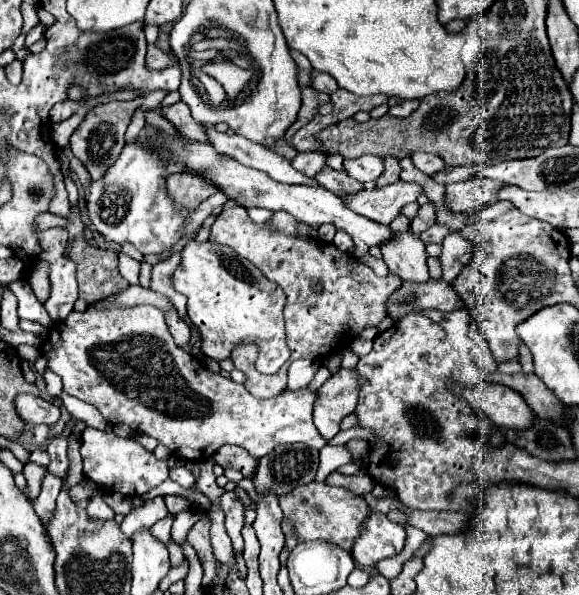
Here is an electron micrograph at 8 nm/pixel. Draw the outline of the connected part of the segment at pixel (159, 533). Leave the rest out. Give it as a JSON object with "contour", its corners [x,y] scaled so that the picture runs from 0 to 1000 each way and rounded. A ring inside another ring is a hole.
{"contour":[[[290,862],[283,872],[269,876],[269,879],[259,886],[259,892],[263,892],[273,906],[280,906],[280,913],[290,913],[290,906],[294,906],[294,886],[297,886],[297,876],[301,876],[301,866],[297,866],[297,862]]]}

